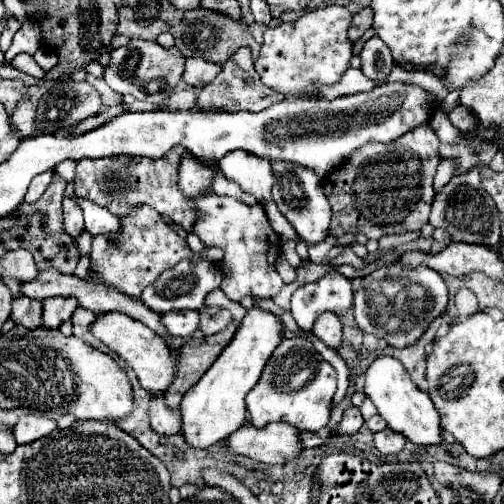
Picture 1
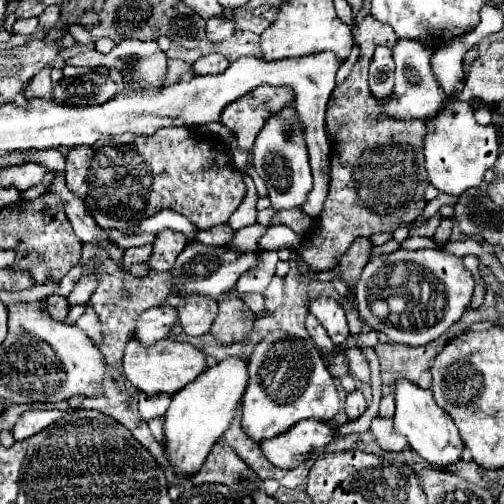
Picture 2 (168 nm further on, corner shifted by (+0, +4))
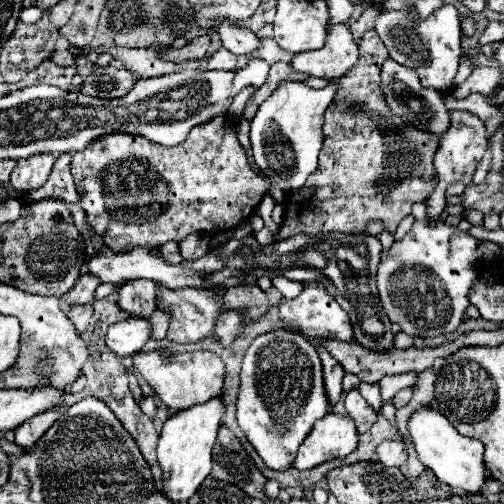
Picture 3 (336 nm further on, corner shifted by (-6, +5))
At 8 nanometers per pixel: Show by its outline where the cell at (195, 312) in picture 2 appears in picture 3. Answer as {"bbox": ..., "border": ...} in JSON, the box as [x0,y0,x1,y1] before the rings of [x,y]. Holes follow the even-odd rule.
{"bbox":[156,287,222,343],"border":[[[158,287],[156,295],[158,295],[158,305],[162,309],[170,311],[170,315],[172,315],[172,323],[170,323],[170,329],[168,329],[168,335],[166,335],[168,341],[194,343],[194,341],[200,341],[200,339],[214,335],[216,321],[222,313],[222,299],[220,299],[218,293],[214,293],[214,289],[186,287],[186,289],[172,291],[172,289],[160,289]]]}

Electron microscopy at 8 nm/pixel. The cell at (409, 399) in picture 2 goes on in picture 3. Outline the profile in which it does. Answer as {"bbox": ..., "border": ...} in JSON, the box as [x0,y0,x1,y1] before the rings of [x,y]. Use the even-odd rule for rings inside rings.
{"bbox":[408,407,486,493],"border":[[[420,407],[410,415],[410,425],[408,425],[412,443],[416,447],[418,459],[422,461],[424,467],[432,469],[438,481],[458,487],[466,493],[480,493],[482,483],[486,479],[486,467],[482,461],[482,443],[472,437],[464,437],[456,431],[456,427],[436,409],[432,407]]]}

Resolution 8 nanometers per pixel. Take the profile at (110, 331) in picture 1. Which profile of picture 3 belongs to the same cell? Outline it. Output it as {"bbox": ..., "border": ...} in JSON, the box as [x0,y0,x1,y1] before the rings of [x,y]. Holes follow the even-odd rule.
{"bbox":[134,351,224,409],"border":[[[146,351],[146,353],[134,353],[134,369],[140,373],[140,377],[150,385],[156,397],[160,401],[174,409],[186,409],[198,403],[206,403],[208,399],[222,395],[224,387],[224,363],[218,355],[210,351],[192,351],[192,353],[172,353],[162,355],[162,351]]]}

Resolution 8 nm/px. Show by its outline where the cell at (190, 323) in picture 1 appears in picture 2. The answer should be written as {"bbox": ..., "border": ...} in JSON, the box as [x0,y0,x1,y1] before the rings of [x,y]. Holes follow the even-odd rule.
{"bbox":[134,306,178,346],"border":[[[156,306],[142,312],[134,324],[134,338],[144,344],[152,346],[154,342],[166,338],[170,334],[170,324],[178,318],[178,310],[170,306]]]}

